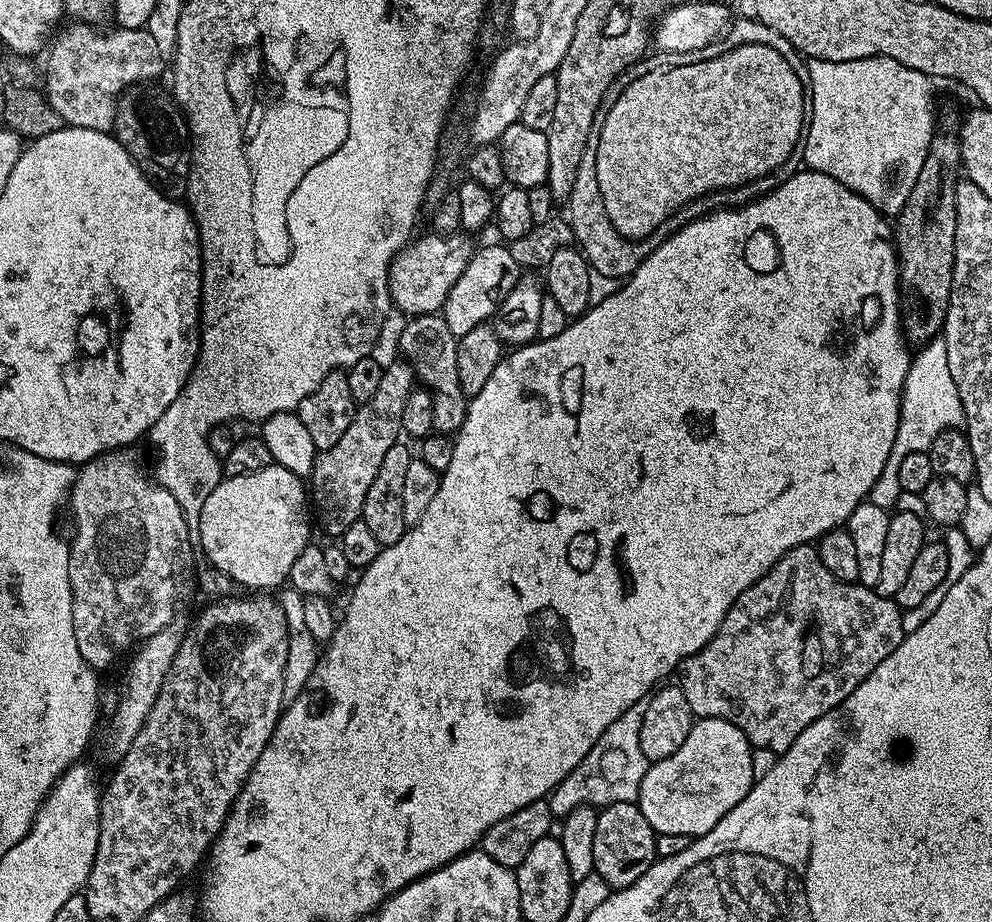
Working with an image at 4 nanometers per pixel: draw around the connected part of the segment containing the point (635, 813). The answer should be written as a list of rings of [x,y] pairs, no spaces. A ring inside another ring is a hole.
[[[627,800],[606,804],[597,811],[596,817],[598,827],[594,829],[595,875],[600,875],[612,890],[638,882],[638,878],[642,878],[642,874],[646,874],[646,870],[650,870],[650,866],[658,859],[658,833],[650,826],[650,822],[646,822],[639,803]]]

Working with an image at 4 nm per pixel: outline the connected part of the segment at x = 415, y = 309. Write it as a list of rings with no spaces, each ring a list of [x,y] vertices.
[[[433,232],[426,234],[422,238],[415,237],[398,251],[388,272],[388,289],[393,305],[406,316],[414,318],[435,315],[443,309],[450,290],[461,277],[476,249],[474,243],[466,237],[469,235],[462,232],[451,236]]]

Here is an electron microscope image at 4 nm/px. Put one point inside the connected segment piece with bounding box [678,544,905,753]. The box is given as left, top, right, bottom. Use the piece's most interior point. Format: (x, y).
(796, 644)

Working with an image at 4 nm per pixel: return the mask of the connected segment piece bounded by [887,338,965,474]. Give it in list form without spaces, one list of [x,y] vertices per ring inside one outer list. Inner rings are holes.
[[[933,338],[921,348],[924,349],[912,357],[904,383],[898,434],[888,459],[887,471],[892,474],[898,472],[902,460],[911,452],[926,450],[938,434],[948,428],[960,428],[965,423],[962,398],[958,394],[958,386],[954,386],[954,374],[950,374],[950,358],[946,358],[946,342],[943,338]]]

